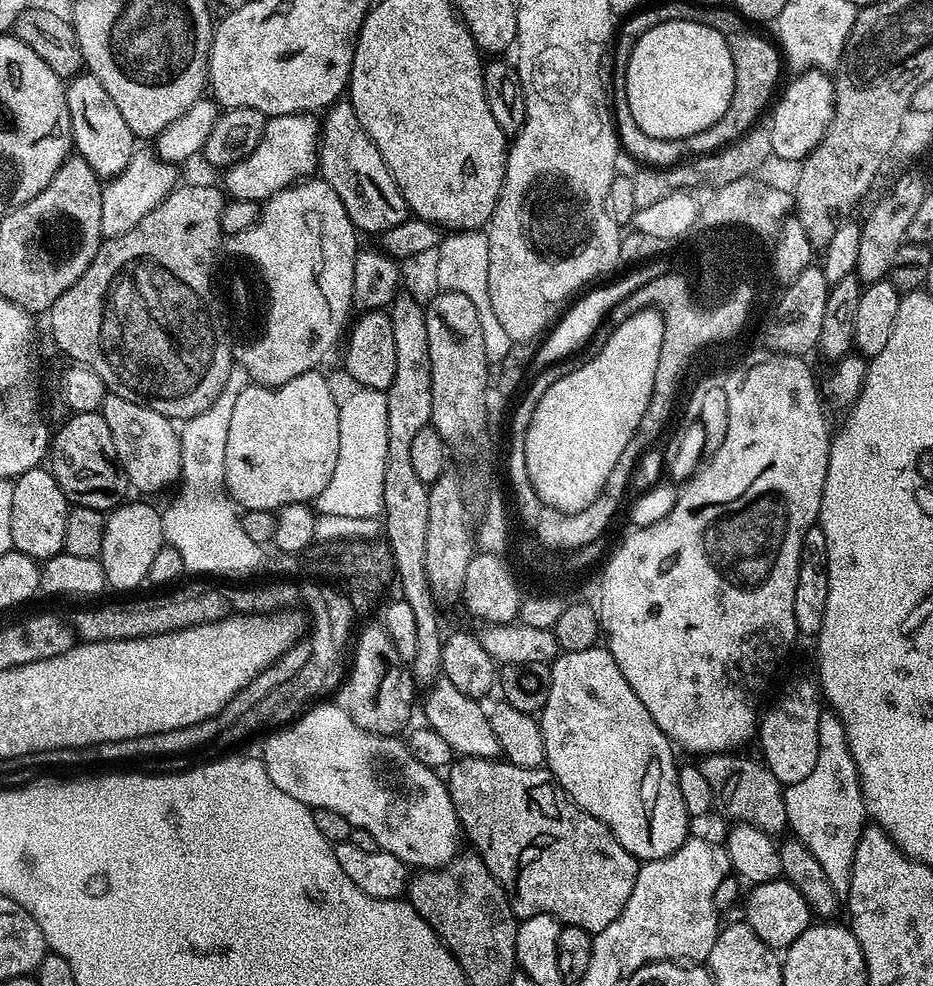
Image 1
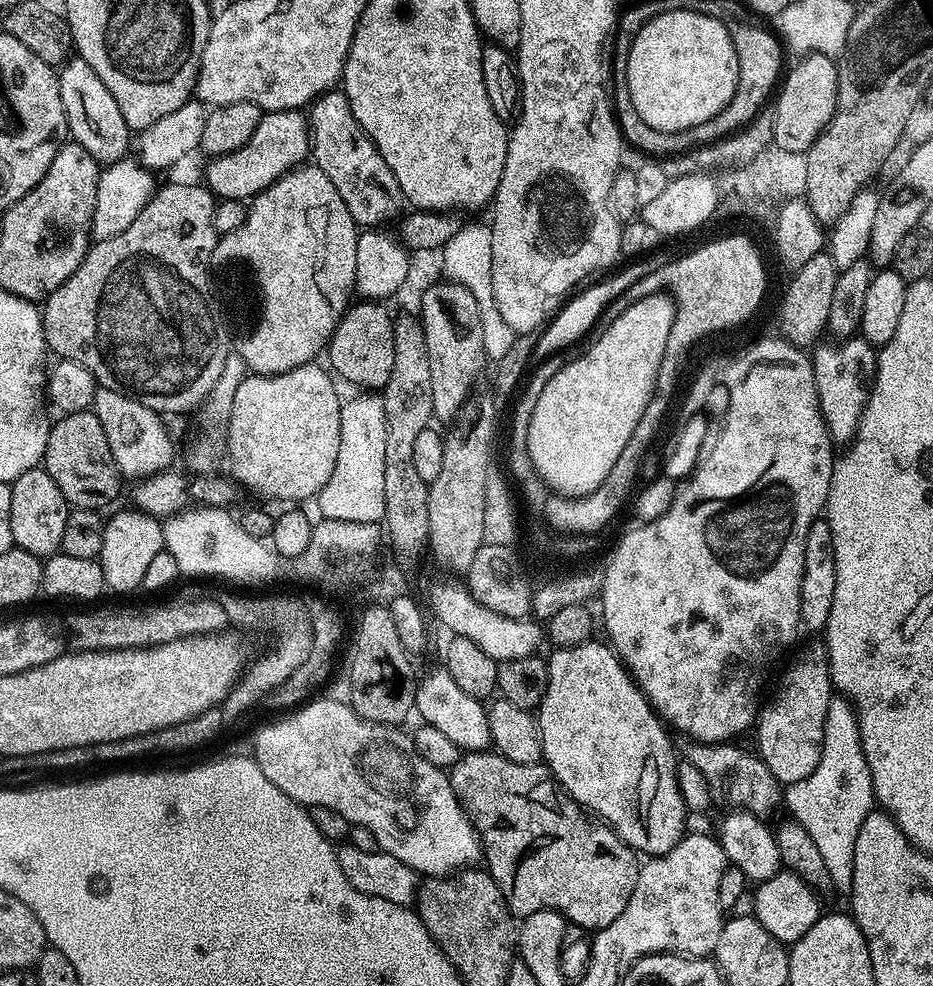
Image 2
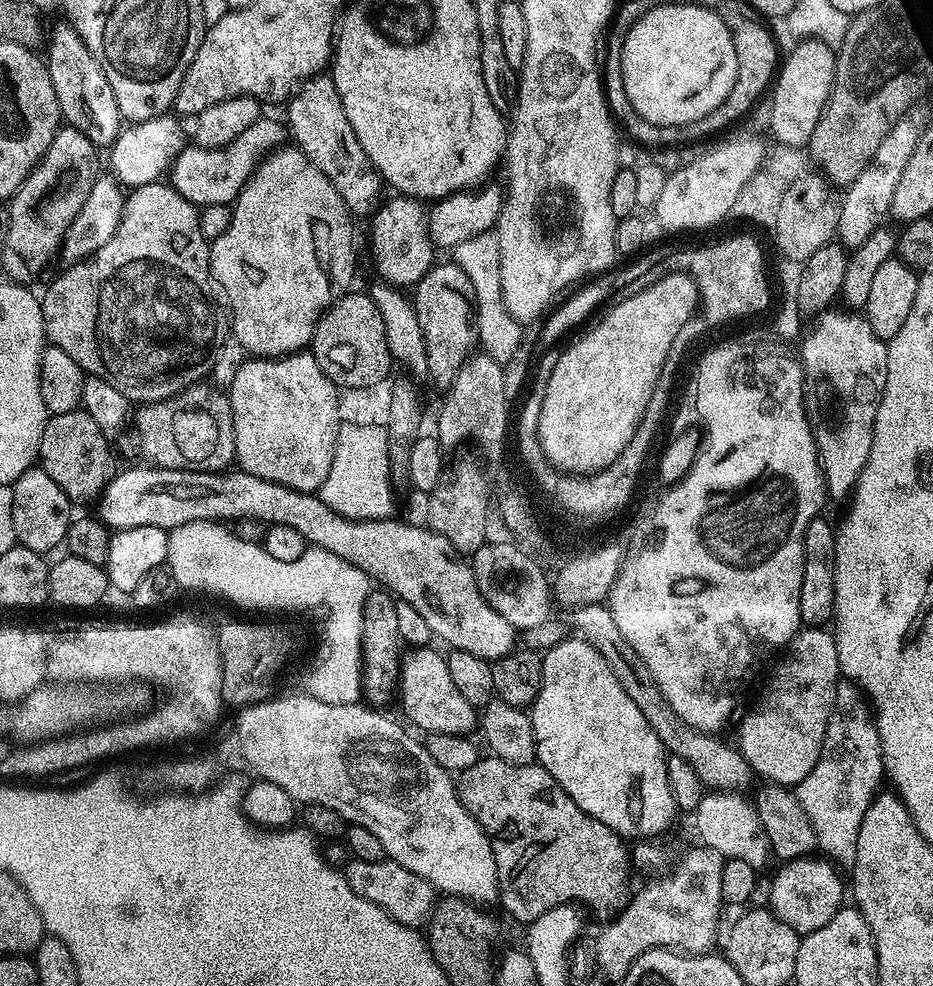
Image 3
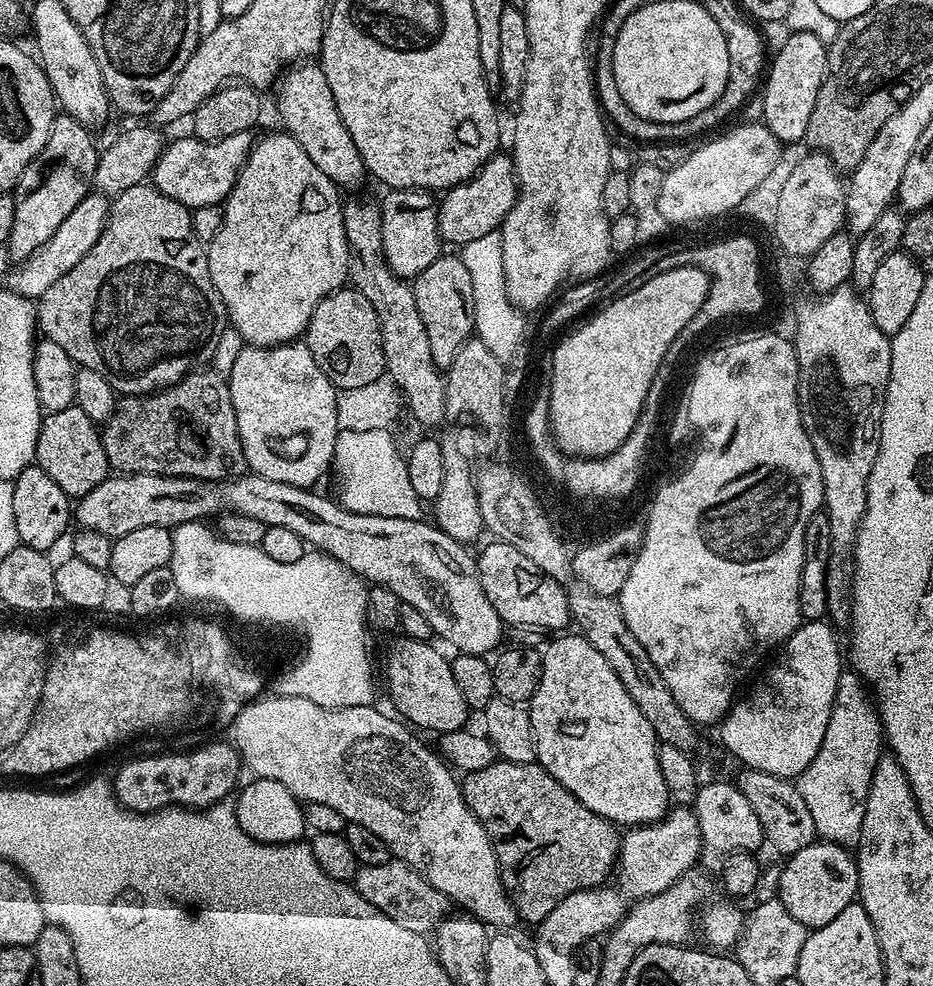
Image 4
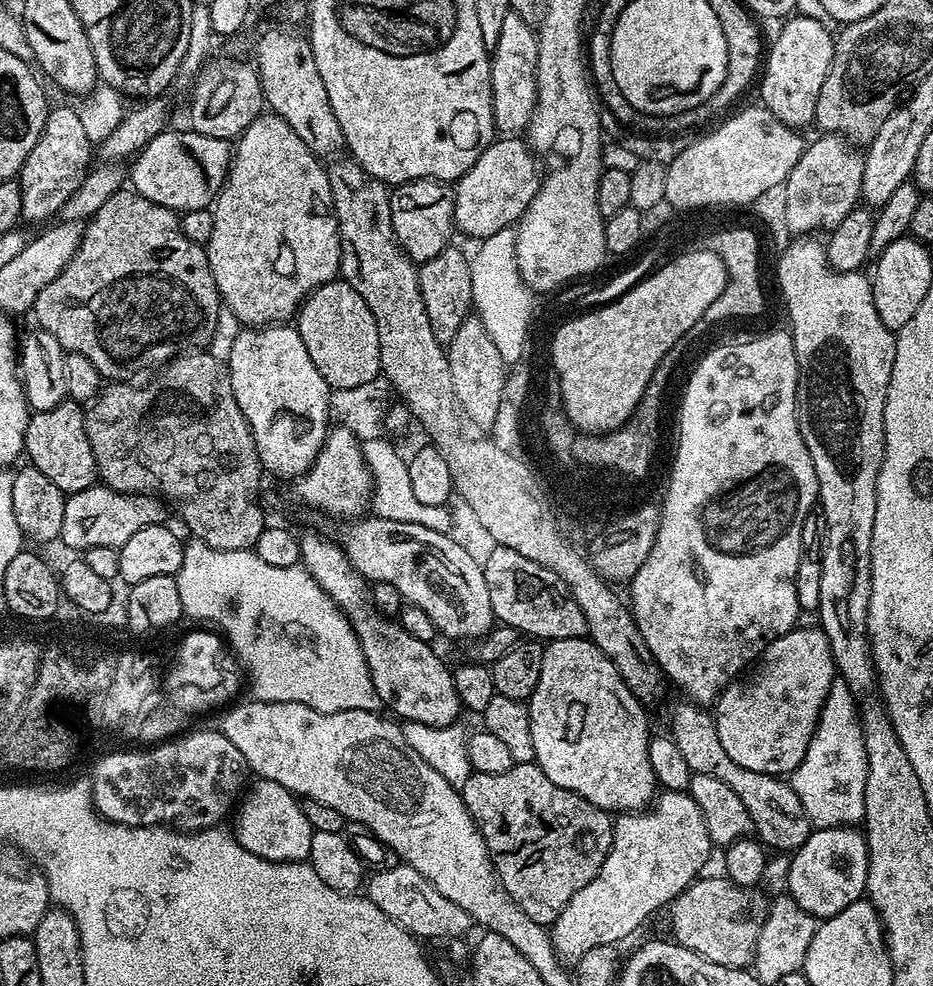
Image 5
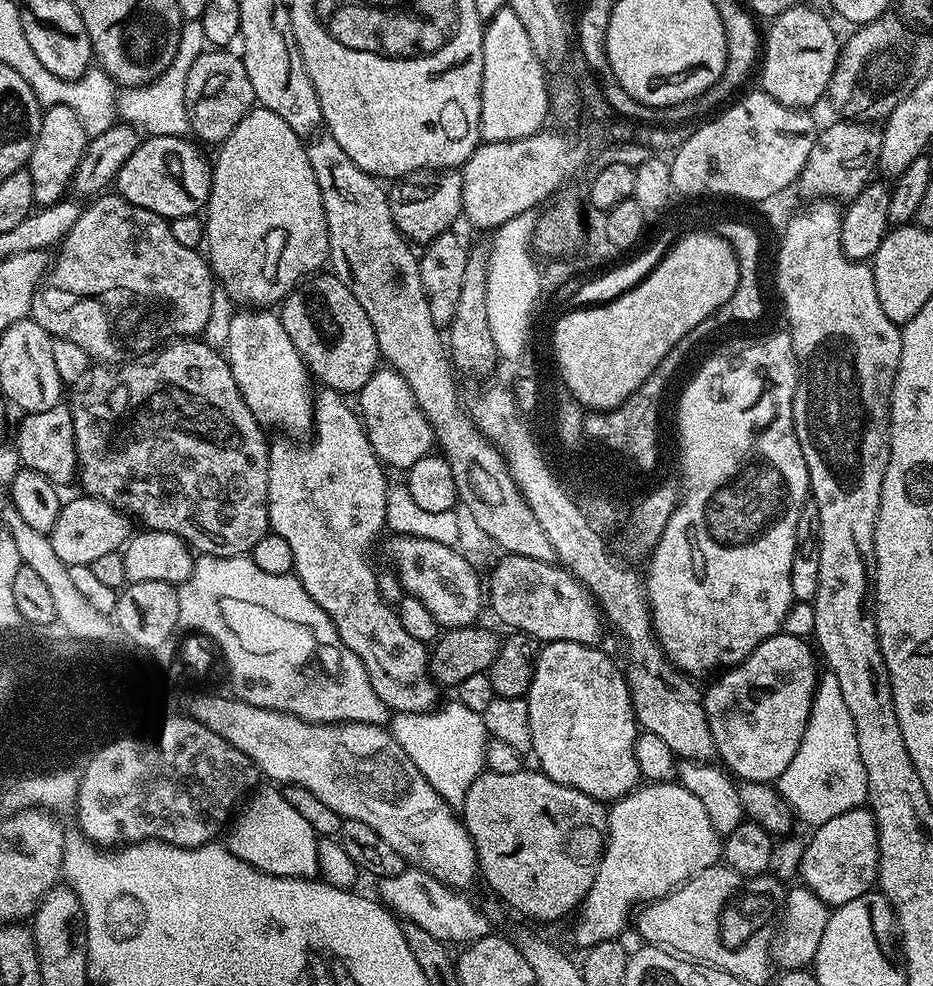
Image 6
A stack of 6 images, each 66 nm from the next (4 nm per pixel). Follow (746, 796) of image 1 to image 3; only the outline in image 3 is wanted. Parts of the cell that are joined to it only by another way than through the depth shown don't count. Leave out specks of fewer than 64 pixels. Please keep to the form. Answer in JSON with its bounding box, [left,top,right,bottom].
[571,604,754,793]

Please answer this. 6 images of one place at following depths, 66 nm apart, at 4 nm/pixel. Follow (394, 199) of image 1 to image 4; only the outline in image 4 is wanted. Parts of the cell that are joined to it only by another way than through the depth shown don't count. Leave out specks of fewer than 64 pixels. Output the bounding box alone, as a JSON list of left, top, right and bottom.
[276,62,366,188]

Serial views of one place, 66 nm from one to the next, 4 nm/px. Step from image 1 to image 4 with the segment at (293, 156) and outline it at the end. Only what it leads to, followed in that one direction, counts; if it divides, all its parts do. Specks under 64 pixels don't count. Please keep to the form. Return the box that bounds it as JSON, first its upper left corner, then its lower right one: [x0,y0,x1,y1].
[150,132,254,210]

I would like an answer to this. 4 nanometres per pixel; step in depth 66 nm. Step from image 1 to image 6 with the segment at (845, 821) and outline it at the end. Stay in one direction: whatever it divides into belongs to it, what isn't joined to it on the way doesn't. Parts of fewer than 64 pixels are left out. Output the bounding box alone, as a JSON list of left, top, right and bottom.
[774,670,868,826]

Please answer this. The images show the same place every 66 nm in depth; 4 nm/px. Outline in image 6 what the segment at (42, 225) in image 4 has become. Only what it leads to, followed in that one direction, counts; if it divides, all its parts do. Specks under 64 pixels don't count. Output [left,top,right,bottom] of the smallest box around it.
[26,106,89,206]

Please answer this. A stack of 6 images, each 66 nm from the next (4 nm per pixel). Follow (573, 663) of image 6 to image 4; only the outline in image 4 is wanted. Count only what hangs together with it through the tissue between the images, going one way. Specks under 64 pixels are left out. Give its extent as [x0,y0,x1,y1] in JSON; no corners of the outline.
[528,634,670,826]

